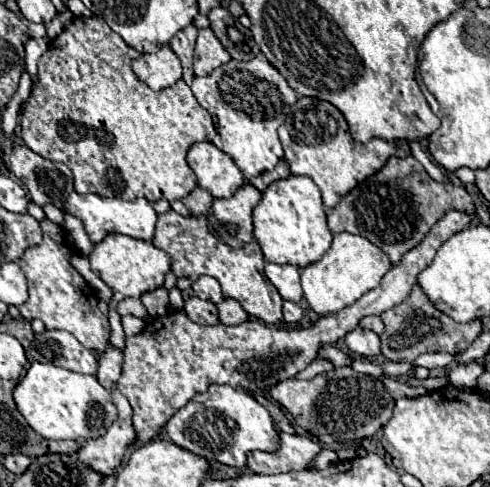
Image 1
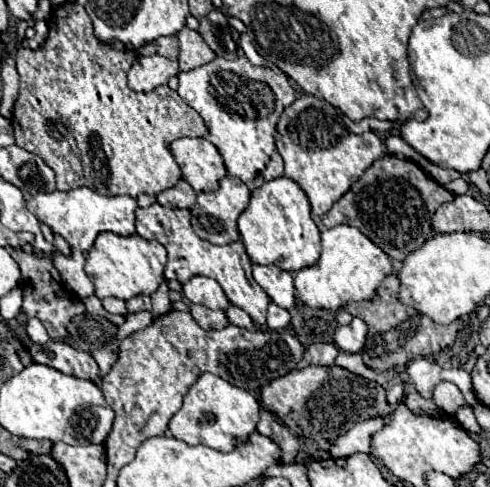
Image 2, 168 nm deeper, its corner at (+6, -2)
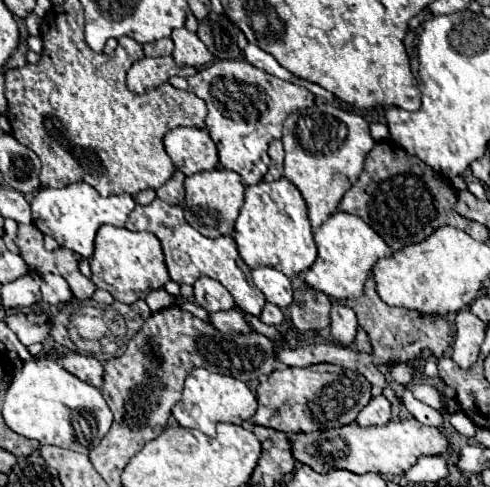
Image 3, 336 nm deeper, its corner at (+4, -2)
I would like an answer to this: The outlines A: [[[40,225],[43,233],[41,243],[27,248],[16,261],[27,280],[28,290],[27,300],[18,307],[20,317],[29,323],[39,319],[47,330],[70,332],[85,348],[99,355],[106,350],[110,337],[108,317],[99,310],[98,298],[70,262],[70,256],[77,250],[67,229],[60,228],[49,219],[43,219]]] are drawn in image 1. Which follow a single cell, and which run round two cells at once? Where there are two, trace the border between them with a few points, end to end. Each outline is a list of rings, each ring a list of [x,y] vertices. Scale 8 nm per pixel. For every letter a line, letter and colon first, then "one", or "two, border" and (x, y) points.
A: one

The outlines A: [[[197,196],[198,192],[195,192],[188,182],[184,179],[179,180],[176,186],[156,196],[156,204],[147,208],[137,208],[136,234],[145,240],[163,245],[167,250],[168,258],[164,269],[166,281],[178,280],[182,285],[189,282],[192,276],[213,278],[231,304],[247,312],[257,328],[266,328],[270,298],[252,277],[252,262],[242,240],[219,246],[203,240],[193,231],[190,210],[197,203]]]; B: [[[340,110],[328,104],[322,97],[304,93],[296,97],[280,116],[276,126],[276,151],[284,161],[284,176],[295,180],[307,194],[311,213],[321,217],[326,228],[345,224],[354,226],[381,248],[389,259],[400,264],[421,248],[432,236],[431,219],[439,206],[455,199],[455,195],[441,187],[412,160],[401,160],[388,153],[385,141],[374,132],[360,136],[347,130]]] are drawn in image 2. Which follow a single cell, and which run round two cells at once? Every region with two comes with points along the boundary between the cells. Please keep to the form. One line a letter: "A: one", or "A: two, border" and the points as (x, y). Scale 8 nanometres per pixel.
A: two, border (157, 203), (163, 206), (186, 208), (189, 211)
B: two, border (387, 153), (379, 157), (321, 217)

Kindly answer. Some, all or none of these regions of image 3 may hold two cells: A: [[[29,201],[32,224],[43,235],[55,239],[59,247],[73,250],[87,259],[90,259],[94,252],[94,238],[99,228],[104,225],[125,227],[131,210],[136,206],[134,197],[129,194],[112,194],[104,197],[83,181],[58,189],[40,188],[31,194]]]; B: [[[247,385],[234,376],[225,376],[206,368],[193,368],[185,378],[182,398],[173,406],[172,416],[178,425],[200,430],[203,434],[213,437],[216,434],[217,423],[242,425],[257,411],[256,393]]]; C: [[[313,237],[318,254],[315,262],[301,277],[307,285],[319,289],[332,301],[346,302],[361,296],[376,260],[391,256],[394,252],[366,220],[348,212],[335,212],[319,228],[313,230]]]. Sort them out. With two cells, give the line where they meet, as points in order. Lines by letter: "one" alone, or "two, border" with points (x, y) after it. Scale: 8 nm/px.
A: one
B: one
C: one

